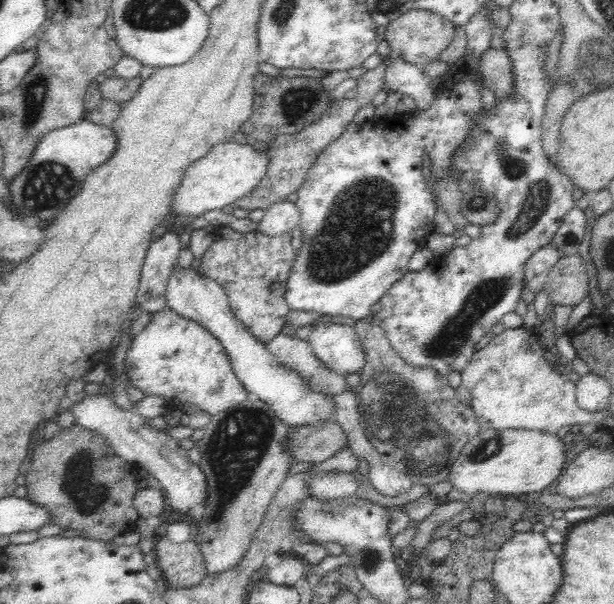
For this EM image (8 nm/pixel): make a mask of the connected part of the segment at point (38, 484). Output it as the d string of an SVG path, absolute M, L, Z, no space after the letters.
M76 423L74 427L61 430L57 435L35 445L30 460L31 465L26 474L27 483L24 485L27 488L25 499L48 511L51 525L67 529L69 533L79 531L81 537L102 542L111 542L115 536L133 531L140 517L134 509L134 496L138 491L135 479L140 466L119 457L100 433Z

